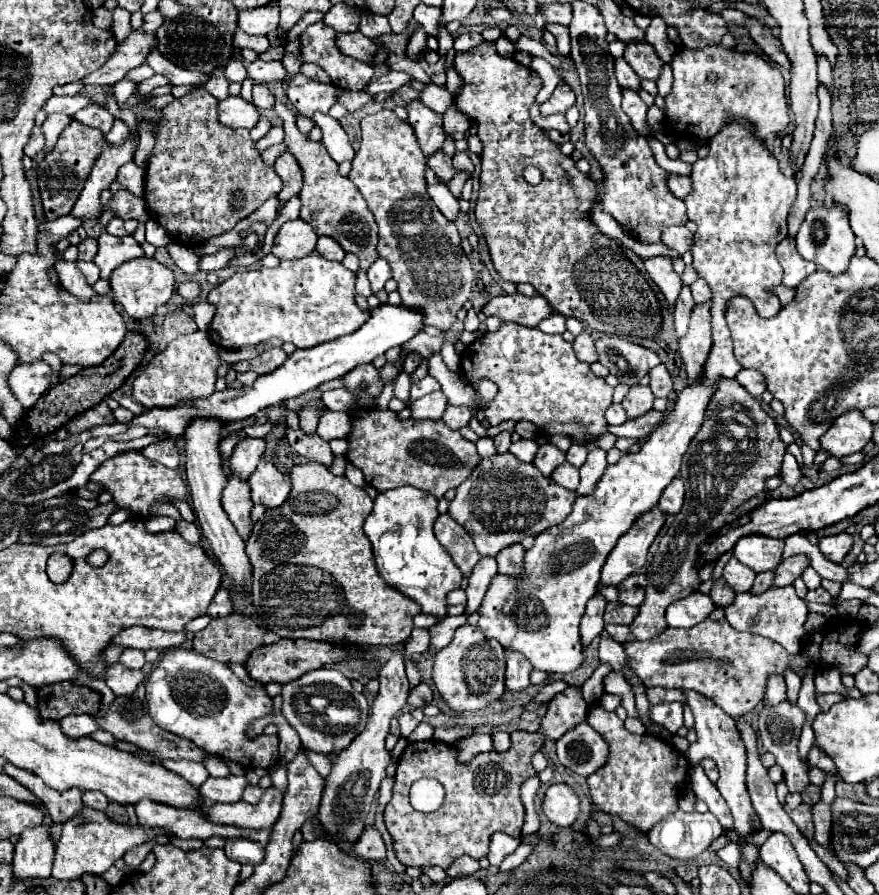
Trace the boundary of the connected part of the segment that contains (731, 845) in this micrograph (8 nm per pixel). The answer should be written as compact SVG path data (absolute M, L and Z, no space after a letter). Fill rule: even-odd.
M728 842L728 844L718 852L718 856L720 856L722 862L726 862L726 864L732 866L732 868L738 868L738 866L740 866L740 848L738 848L736 842Z

